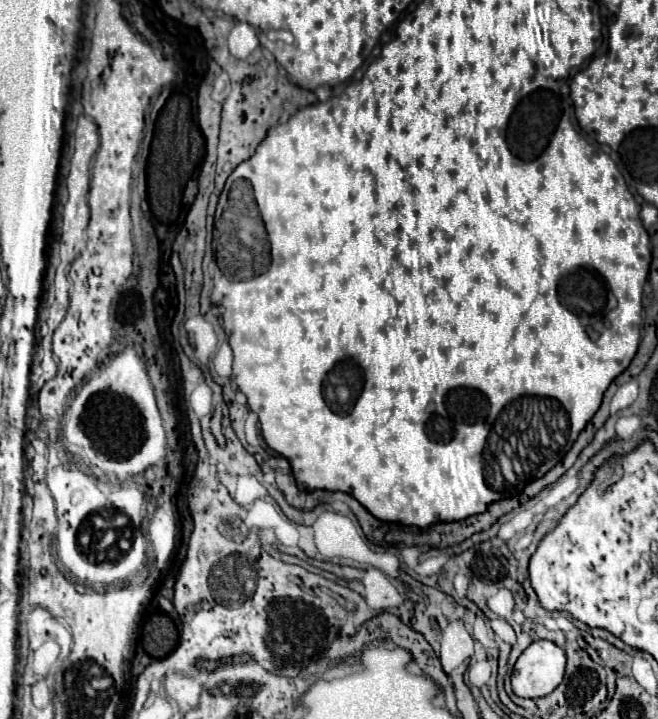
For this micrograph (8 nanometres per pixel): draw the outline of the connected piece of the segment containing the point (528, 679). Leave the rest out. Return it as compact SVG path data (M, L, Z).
M533 641L517 659L511 675L513 683L513 693L519 697L545 697L551 691L557 689L557 685L563 681L565 675L565 651L557 647L553 641Z

